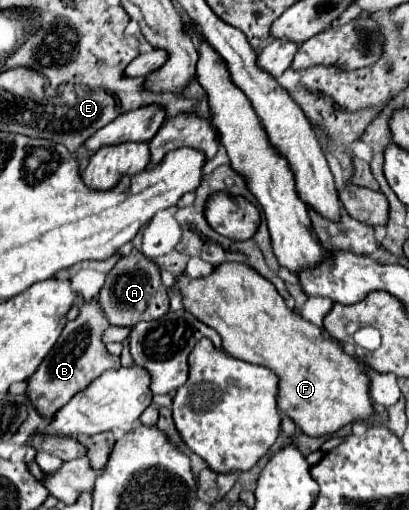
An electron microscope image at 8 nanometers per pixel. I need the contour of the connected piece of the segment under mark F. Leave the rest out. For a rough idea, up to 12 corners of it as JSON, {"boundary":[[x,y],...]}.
{"boundary":[[247,264],[181,274],[183,308],[279,378],[307,436],[373,414],[369,376]]}

